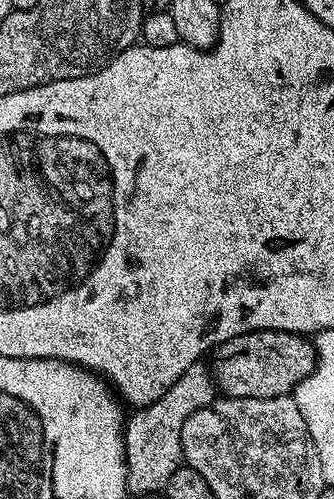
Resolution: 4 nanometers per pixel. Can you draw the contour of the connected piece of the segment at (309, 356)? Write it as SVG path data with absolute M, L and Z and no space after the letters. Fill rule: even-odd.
M253 331L224 341L214 348L212 358L208 370L214 377L215 388L225 398L267 399L290 395L304 377L311 375L316 352L313 342L305 335L293 335L290 331Z

